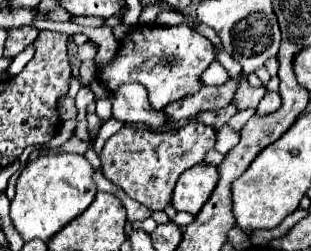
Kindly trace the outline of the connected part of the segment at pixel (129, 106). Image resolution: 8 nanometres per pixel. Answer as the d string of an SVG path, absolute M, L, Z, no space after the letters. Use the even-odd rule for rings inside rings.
M124 84L112 94L112 116L126 124L144 124L150 132L166 132L166 124L170 116L162 110L154 110L148 104L148 96L144 86L140 84Z

